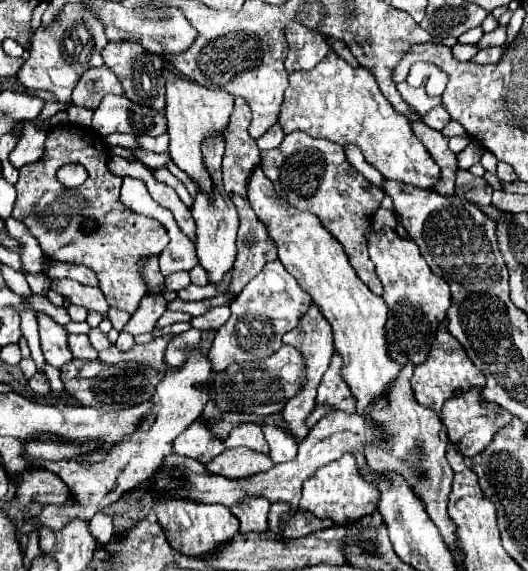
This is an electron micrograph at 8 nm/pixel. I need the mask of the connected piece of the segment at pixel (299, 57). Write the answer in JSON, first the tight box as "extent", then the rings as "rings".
{"extent":[284,21,330,71],"rings":[[[290,21],[284,29],[284,35],[288,41],[288,49],[290,49],[286,57],[286,71],[312,69],[330,51],[330,45],[326,43],[322,35],[310,31],[298,21]]]}

